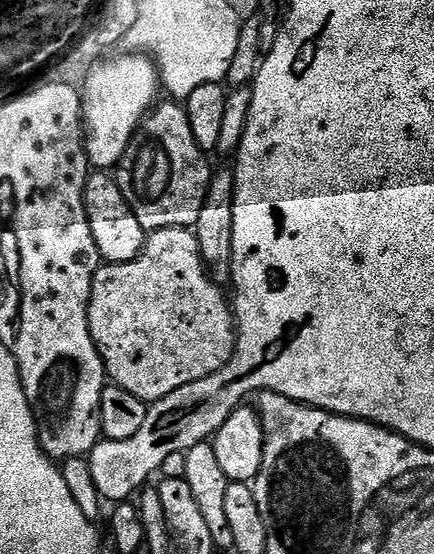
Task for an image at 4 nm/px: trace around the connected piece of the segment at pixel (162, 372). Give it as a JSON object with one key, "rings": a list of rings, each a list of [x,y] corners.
{"rings":[[[157,228],[155,232],[149,233],[146,237],[146,245],[142,247],[142,252],[132,262],[123,264],[103,263],[98,269],[92,282],[90,291],[90,309],[88,318],[90,319],[90,333],[94,339],[96,350],[106,367],[107,377],[115,385],[122,387],[136,398],[145,402],[153,402],[172,394],[172,390],[180,390],[180,386],[188,386],[200,378],[208,378],[216,374],[216,370],[224,367],[234,356],[234,345],[236,343],[236,321],[232,315],[231,305],[221,287],[210,279],[209,272],[206,271],[206,263],[202,260],[202,255],[198,249],[198,240],[193,231],[189,228]]]}

